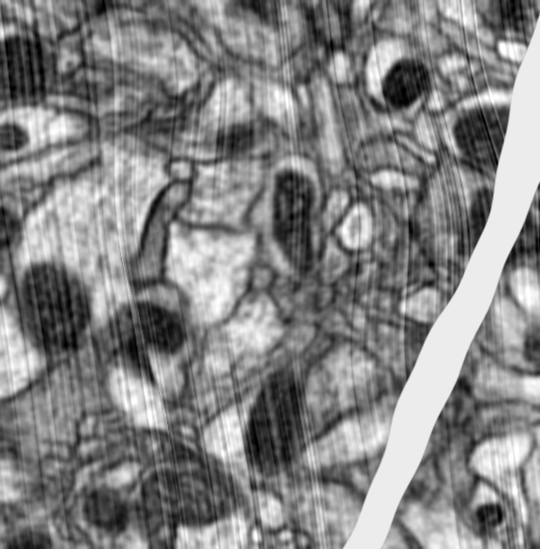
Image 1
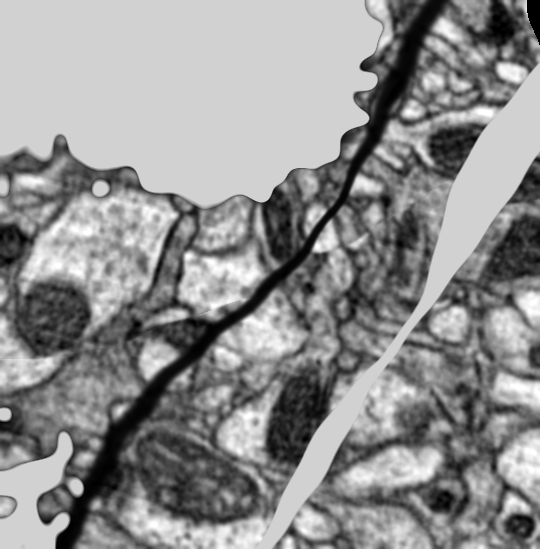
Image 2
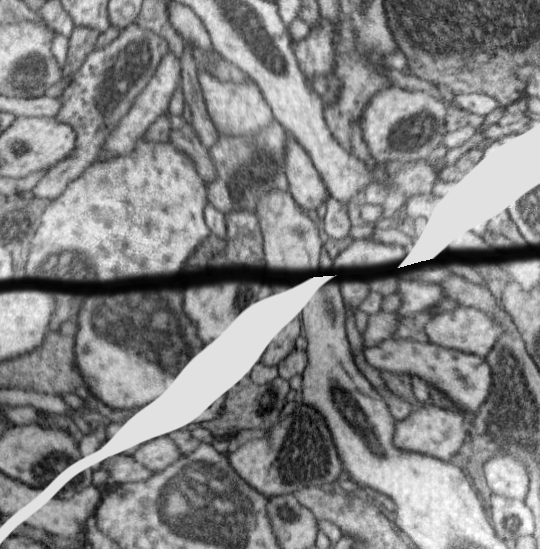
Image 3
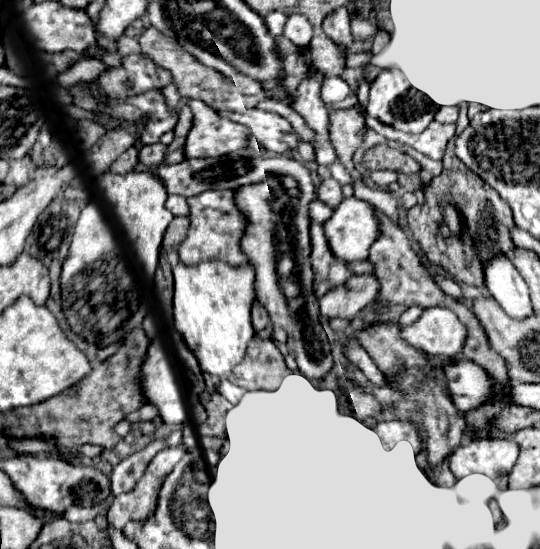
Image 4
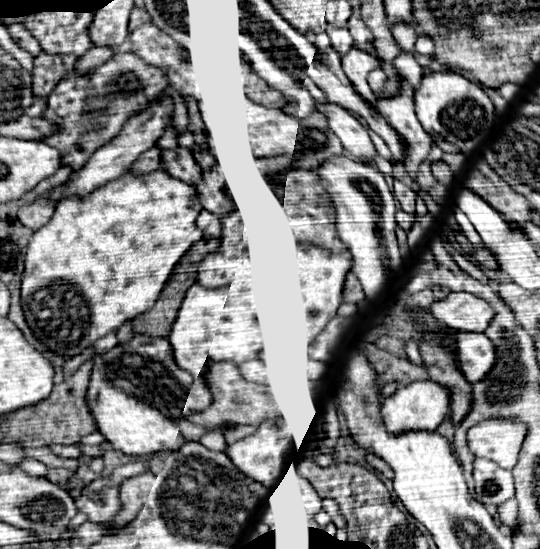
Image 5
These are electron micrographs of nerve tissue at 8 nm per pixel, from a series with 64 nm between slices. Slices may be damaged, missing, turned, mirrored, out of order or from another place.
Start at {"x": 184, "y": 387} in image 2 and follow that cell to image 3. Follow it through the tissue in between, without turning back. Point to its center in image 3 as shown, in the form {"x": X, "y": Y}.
{"x": 137, "y": 346}

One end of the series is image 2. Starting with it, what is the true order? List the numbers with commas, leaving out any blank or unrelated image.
2, 1, 4, 5, 3

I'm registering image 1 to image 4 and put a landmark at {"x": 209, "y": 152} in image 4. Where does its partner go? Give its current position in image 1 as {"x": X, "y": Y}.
{"x": 230, "y": 113}

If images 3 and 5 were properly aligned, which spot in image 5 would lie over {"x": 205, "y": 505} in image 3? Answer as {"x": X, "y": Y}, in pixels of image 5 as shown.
{"x": 204, "y": 506}

